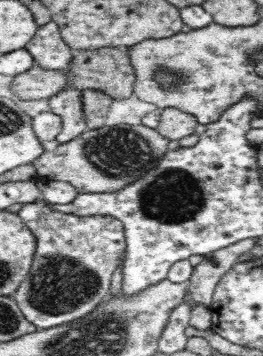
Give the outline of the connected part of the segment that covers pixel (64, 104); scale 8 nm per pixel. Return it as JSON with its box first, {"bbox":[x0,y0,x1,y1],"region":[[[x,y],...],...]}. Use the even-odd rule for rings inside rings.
{"bbox":[47,83,87,144],"region":[[[70,83],[47,99],[51,112],[60,116],[62,122],[61,132],[56,136],[56,141],[60,144],[87,130],[82,96],[83,90],[73,87]]]}

